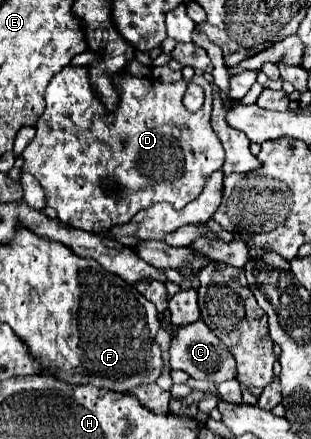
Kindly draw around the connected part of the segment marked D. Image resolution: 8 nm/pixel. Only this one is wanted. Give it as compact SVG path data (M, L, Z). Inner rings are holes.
M64 66L64 70L60 70L60 74L56 74L56 78L52 78L46 88L46 110L36 122L34 140L22 152L22 170L30 172L42 184L48 194L48 206L58 212L58 218L72 228L94 234L106 234L112 226L128 222L136 212L158 202L186 206L194 200L194 196L200 194L204 182L208 182L212 172L220 170L224 164L224 150L210 124L212 88L204 76L194 76L194 82L200 84L206 94L204 106L198 112L188 112L182 104L182 96L186 92L184 80L166 84L148 76L136 78L124 72L114 74L112 80L120 94L120 102L116 110L106 110L96 90L92 90L88 66ZM106 156L118 160L118 166L114 170L114 164L110 164ZM104 180L114 186L112 192L102 186Z

